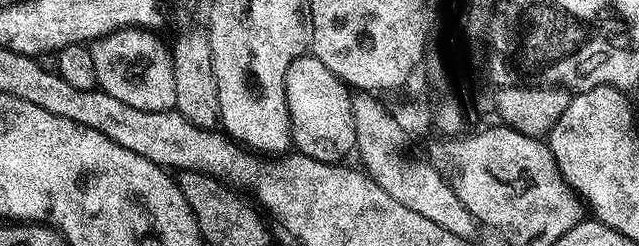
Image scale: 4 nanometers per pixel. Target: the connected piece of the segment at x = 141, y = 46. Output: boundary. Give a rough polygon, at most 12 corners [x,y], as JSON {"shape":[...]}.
{"shape":[[142,27],[90,45],[99,88],[172,111],[168,45]]}

